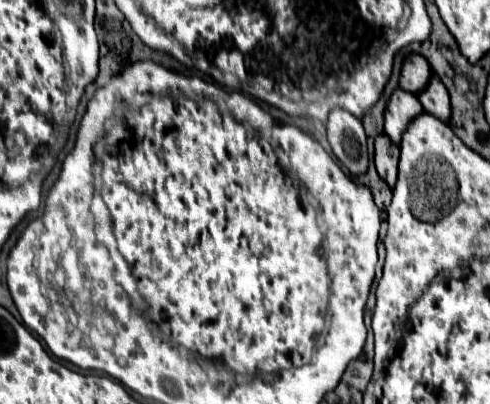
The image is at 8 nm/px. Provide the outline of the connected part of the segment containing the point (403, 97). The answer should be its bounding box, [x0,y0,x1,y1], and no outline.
[385,89,423,145]

